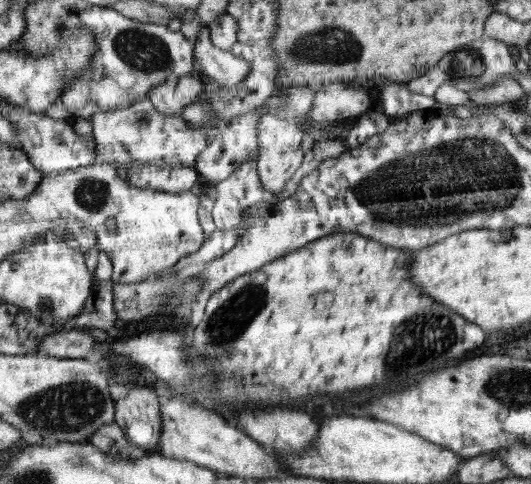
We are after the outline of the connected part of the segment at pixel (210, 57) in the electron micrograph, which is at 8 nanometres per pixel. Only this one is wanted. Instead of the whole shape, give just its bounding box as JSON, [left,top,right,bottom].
[194,26,249,87]

